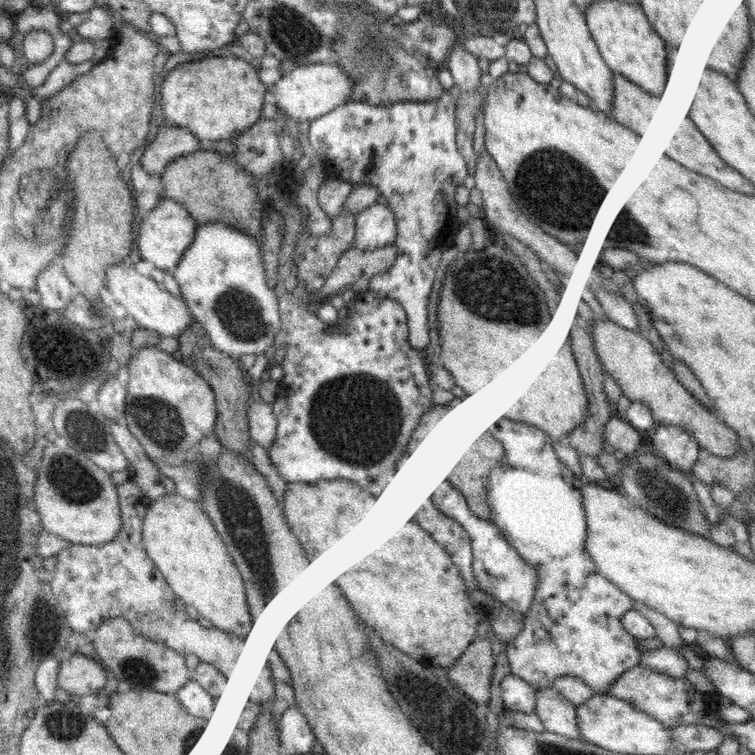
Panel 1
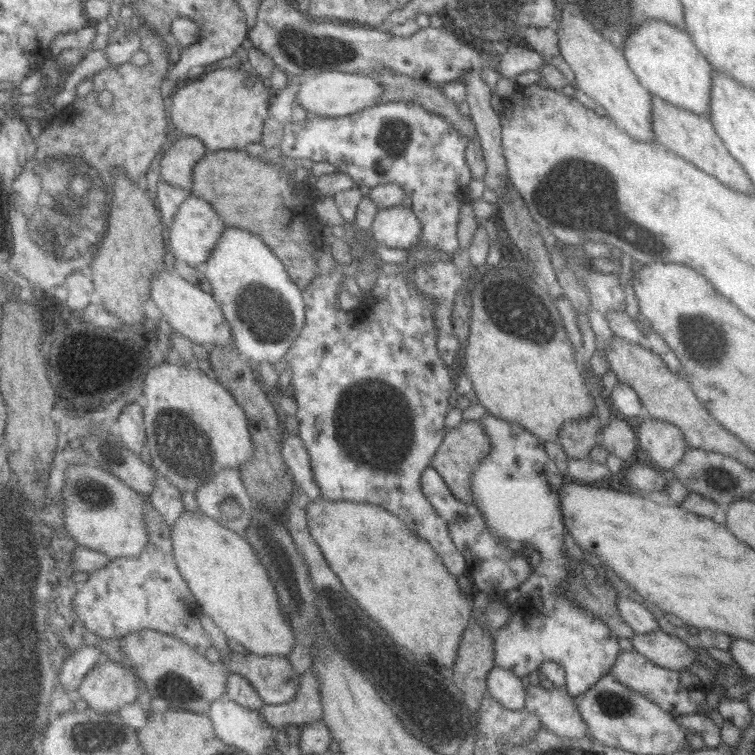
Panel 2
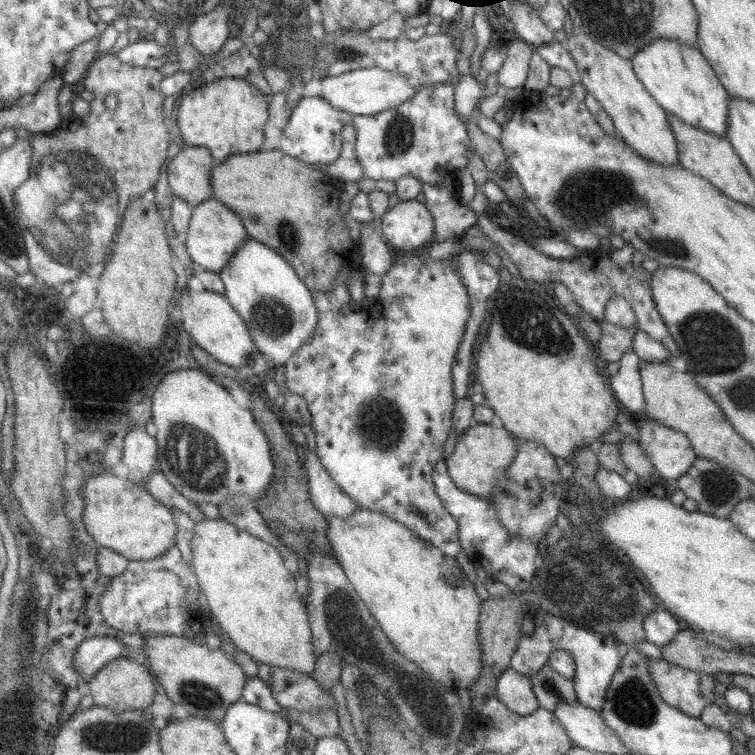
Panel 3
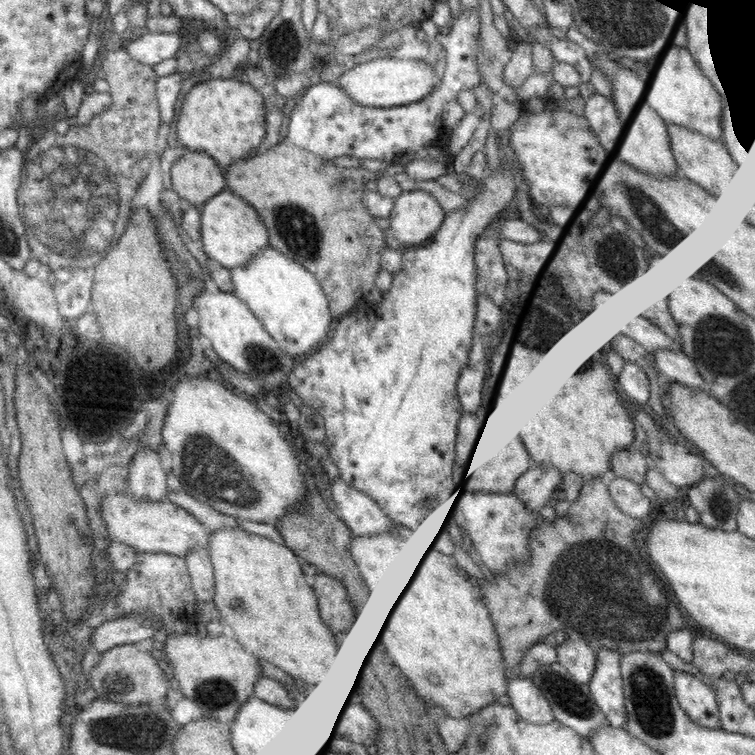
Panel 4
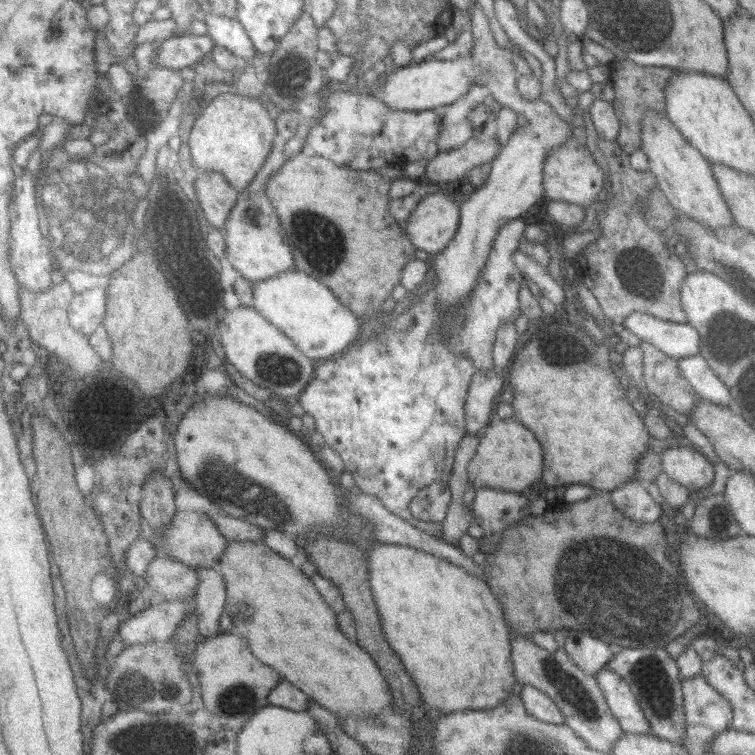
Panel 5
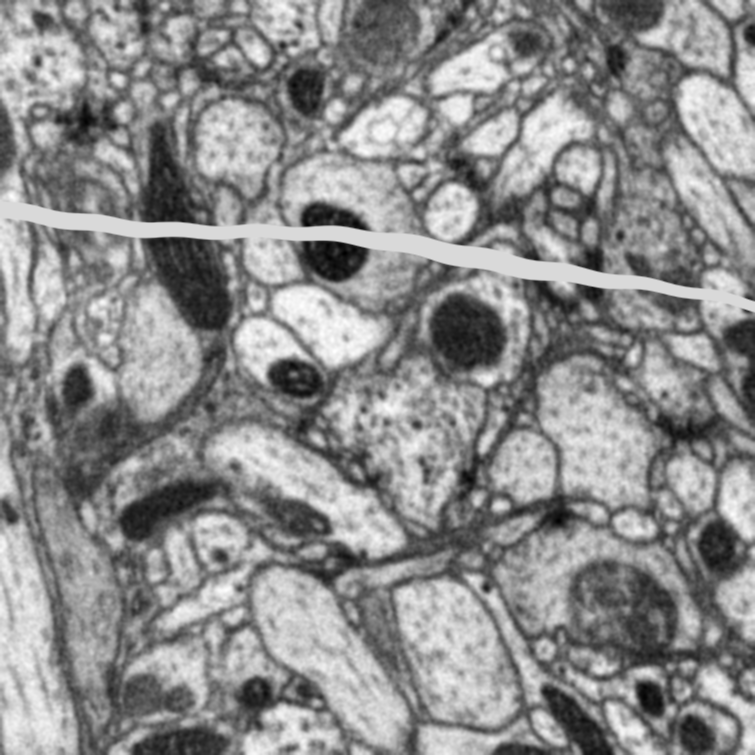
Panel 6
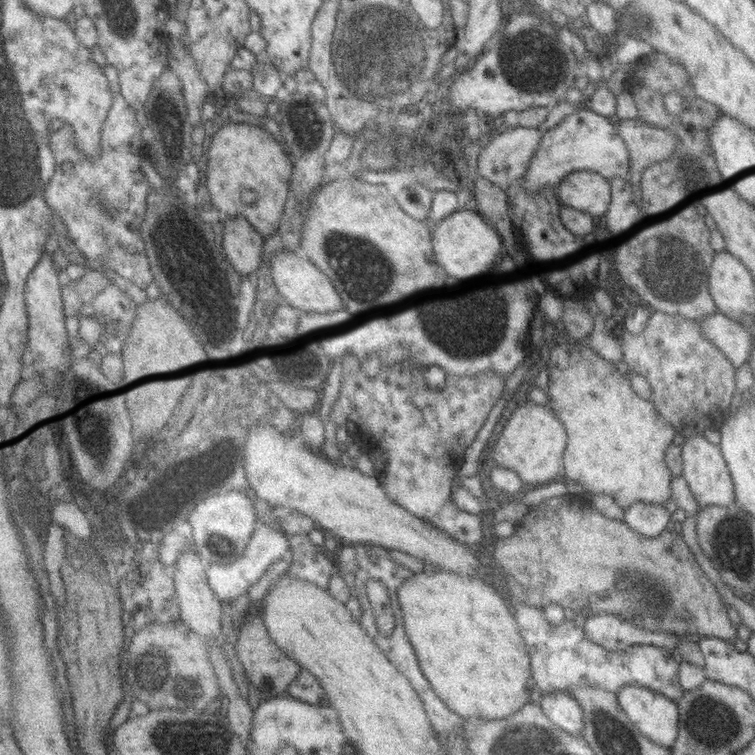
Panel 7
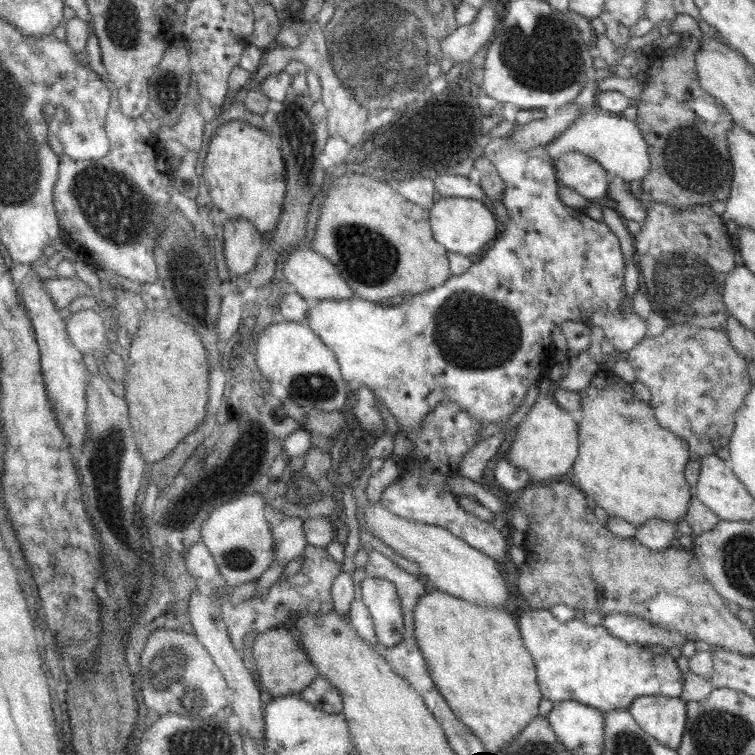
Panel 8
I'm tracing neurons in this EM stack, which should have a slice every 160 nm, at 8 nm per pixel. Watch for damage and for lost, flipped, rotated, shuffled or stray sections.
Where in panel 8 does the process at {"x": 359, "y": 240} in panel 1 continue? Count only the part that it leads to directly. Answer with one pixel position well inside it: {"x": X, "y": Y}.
{"x": 462, "y": 225}

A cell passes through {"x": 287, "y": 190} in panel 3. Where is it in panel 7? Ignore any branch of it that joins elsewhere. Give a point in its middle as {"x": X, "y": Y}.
{"x": 384, "y": 264}

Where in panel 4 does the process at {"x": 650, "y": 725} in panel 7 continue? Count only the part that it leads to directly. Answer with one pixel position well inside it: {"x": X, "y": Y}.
{"x": 606, "y": 682}

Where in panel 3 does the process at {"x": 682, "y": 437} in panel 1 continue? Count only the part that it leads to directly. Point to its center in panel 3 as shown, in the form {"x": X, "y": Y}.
{"x": 670, "y": 452}

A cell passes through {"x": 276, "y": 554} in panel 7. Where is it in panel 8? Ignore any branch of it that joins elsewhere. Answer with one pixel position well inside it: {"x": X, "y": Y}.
{"x": 290, "y": 541}

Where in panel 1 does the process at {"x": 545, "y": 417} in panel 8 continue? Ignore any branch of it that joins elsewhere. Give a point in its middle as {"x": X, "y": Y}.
{"x": 466, "y": 469}

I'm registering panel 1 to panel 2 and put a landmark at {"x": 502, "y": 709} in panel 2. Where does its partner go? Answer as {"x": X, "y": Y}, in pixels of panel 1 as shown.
{"x": 524, "y": 722}

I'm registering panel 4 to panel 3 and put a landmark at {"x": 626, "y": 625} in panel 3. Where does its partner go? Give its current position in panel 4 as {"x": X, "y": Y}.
{"x": 629, "y": 630}

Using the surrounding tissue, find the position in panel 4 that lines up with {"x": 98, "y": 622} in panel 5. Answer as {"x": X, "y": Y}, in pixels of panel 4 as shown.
{"x": 92, "y": 615}

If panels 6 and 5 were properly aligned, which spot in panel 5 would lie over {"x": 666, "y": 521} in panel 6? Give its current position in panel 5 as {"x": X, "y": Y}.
{"x": 675, "y": 513}

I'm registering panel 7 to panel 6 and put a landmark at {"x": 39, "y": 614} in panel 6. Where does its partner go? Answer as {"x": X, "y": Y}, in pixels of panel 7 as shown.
{"x": 38, "y": 590}

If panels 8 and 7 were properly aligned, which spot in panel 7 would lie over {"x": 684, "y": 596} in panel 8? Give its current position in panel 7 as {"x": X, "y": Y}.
{"x": 682, "y": 590}

